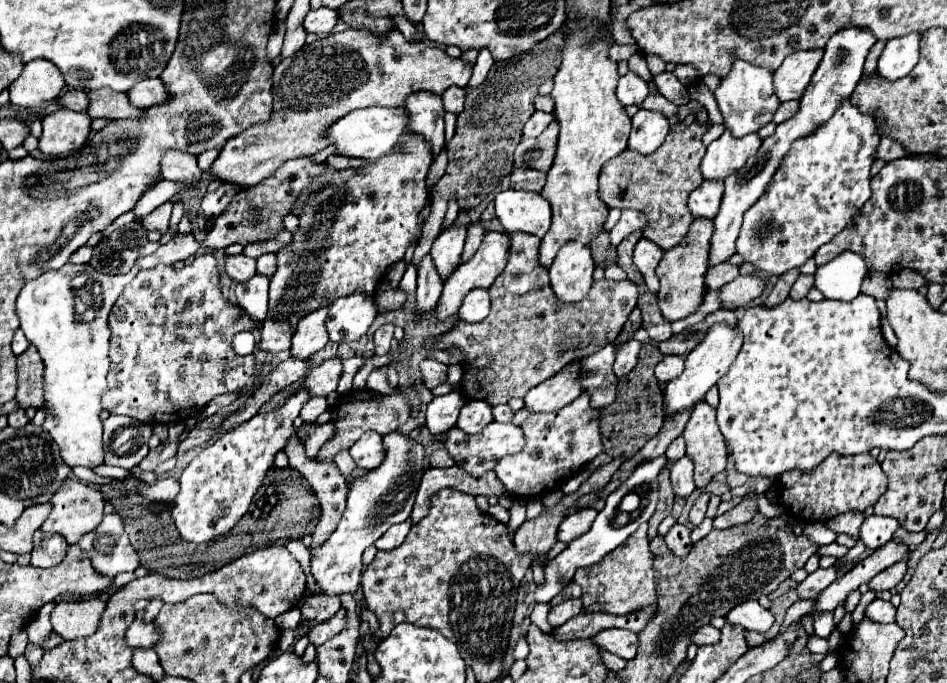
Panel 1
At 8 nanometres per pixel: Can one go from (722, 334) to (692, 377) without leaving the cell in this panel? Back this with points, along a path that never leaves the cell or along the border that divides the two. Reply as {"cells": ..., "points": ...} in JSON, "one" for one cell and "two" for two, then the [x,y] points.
{"cells":"one","points":[[693,378]]}

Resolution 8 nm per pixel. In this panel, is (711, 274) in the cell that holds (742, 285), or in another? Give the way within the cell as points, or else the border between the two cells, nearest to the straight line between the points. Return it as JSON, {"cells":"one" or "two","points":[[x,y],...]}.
{"cells":"two","points":[[718,290],[721,289],[724,285],[726,285],[726,283],[730,283],[730,281],[736,279],[736,277],[738,277],[739,274]]}

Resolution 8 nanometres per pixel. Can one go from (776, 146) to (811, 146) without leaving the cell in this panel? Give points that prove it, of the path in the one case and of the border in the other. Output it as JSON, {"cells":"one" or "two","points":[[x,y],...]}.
{"cells":"two","points":[[774,174],[781,168],[782,161],[785,161],[792,145],[796,141],[811,136],[820,125],[826,123]]}

